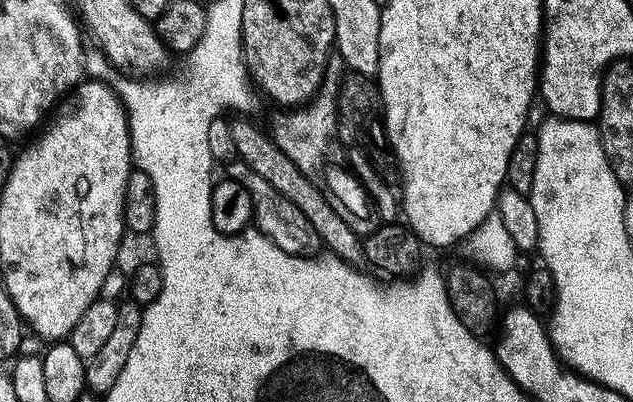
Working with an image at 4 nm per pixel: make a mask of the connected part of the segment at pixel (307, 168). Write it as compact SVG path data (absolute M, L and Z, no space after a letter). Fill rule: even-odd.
M329 86L321 91L307 104L288 110L278 111L273 120L271 135L279 150L299 166L299 170L321 193L327 202L331 202L331 210L351 226L351 230L359 237L366 237L379 227L379 217L374 209L369 193L357 179L356 174L346 167L347 149L339 142L337 123L339 121L337 96Z

